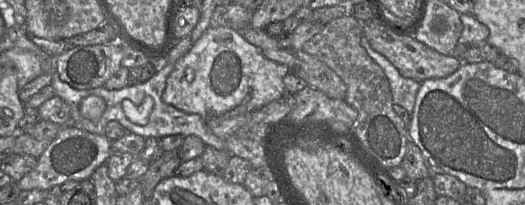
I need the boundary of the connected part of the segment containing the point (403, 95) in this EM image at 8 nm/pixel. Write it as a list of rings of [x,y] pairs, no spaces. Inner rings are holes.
[[[364,34],[361,38],[361,45],[367,51],[368,55],[385,72],[390,84],[393,104],[397,104],[405,108],[411,116],[414,110],[416,95],[421,83],[402,76],[398,69],[387,58],[370,46]]]

